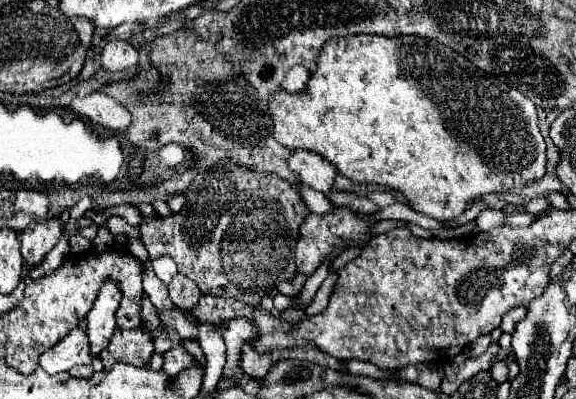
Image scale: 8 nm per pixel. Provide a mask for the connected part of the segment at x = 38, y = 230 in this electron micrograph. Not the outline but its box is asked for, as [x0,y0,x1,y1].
[20,218,60,266]

